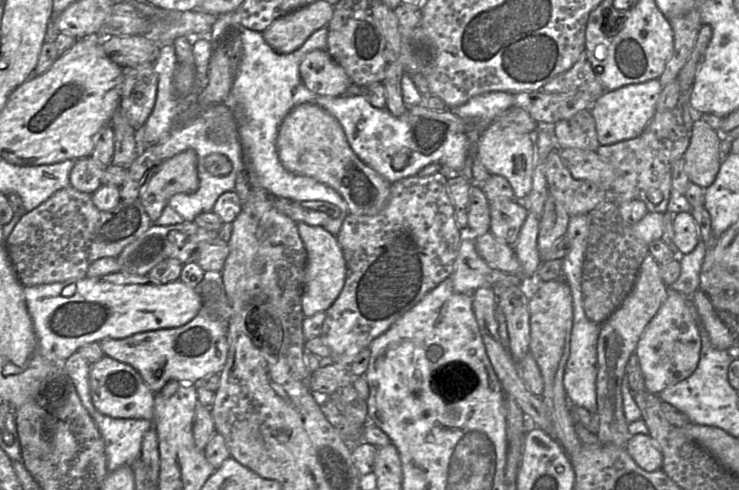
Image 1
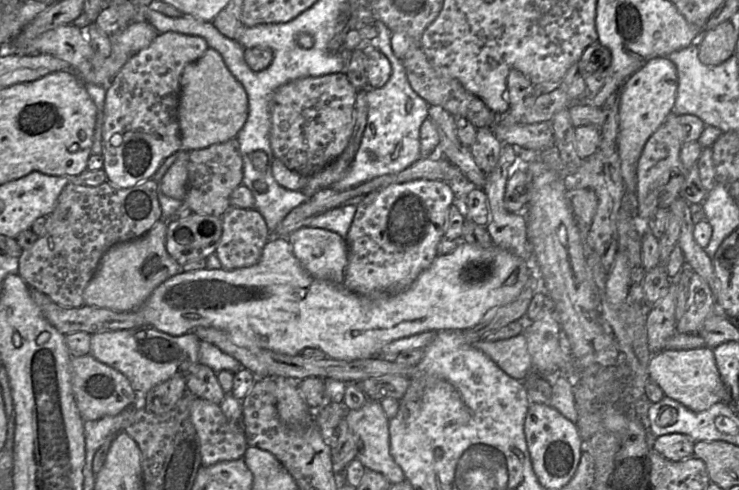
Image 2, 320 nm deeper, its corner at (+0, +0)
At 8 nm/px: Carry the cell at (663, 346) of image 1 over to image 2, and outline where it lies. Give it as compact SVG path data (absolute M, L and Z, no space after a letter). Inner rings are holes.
M693 273L684 315L676 321L677 333L699 333L705 319L714 311L715 299L708 283Z

